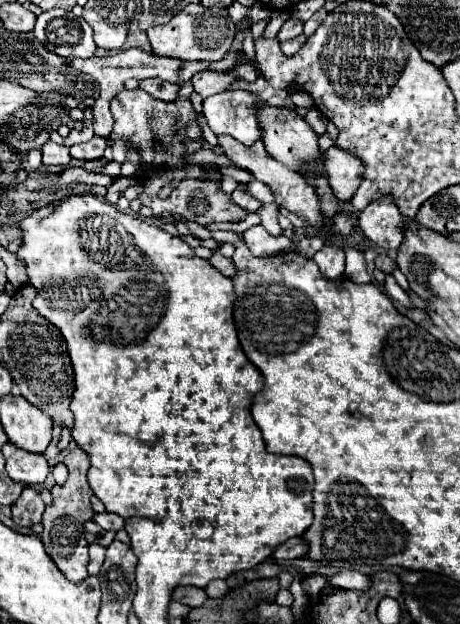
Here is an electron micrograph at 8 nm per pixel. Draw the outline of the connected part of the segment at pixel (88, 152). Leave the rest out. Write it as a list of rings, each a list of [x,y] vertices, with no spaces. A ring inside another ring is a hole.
[[[92,137],[86,143],[78,143],[70,147],[70,157],[78,159],[78,161],[94,161],[94,159],[102,159],[104,157],[104,149],[106,149],[106,141],[102,137]]]

